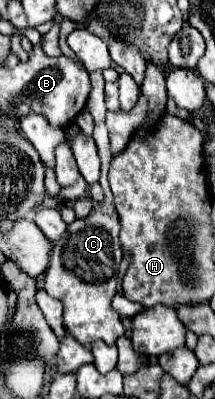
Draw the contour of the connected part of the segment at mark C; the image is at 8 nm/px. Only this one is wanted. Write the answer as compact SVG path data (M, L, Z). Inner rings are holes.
M107 188L105 200L99 202L87 218L69 224L67 232L55 242L51 264L45 272L47 294L63 302L63 324L67 332L83 346L89 346L95 340L103 340L105 344L113 346L115 340L125 334L119 314L113 314L111 306L121 258L123 254L119 246L119 218L113 206L111 190Z

